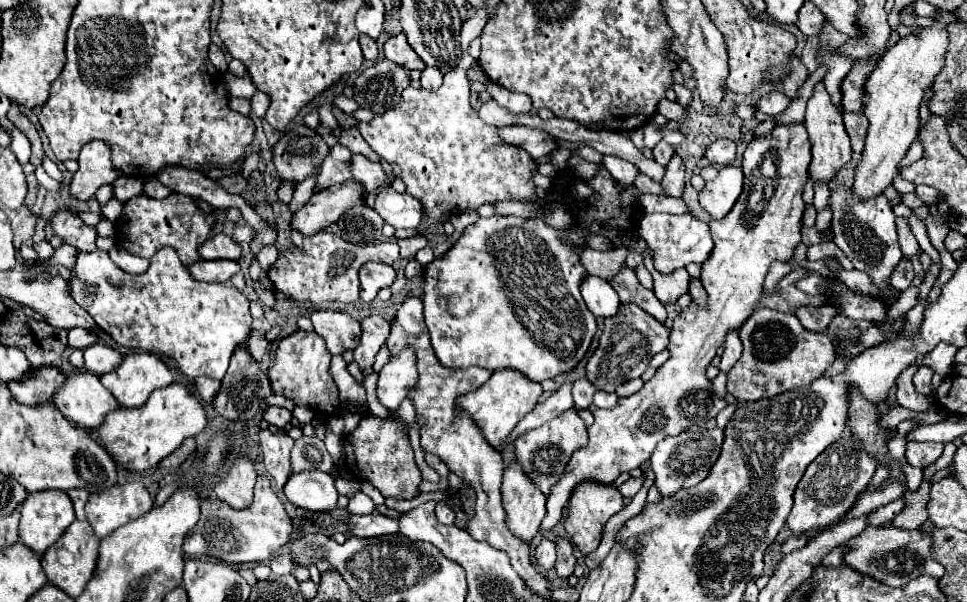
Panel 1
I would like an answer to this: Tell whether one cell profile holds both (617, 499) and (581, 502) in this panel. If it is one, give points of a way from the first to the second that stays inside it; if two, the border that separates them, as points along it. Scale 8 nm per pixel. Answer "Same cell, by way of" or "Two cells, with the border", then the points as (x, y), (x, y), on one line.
Same cell, by way of (606, 507), (582, 499)

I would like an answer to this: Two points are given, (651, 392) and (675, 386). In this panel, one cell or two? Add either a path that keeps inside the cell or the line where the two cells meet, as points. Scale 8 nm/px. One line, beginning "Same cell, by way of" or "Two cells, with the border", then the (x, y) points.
Same cell, by way of (650, 397)

